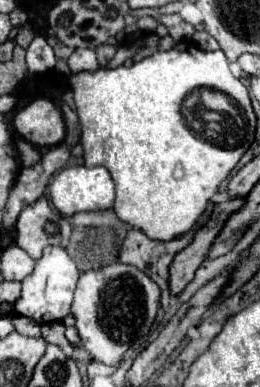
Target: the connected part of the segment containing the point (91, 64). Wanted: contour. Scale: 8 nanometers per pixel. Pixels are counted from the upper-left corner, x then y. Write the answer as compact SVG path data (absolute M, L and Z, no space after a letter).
M77 48L69 56L67 64L69 64L69 68L71 68L73 74L77 74L77 72L95 72L99 68L97 56L95 56L93 48Z

